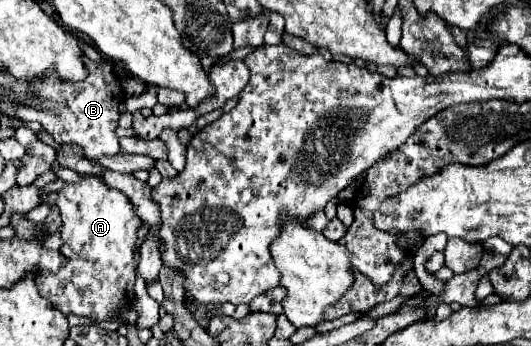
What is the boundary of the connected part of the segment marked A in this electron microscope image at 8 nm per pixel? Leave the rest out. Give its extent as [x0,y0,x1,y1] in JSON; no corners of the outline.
[35,175,141,321]

